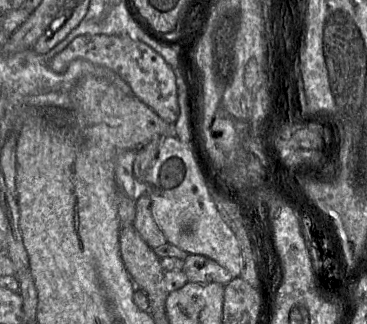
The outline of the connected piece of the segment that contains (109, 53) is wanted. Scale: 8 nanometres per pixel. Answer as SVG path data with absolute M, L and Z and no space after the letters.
M81 35L75 38L65 50L55 57L60 57L64 62L72 62L75 59L84 59L93 64L107 67L118 74L129 85L133 94L151 108L164 121L169 124L175 124L179 117L180 107L174 70L160 54L142 42L132 40L126 36Z

